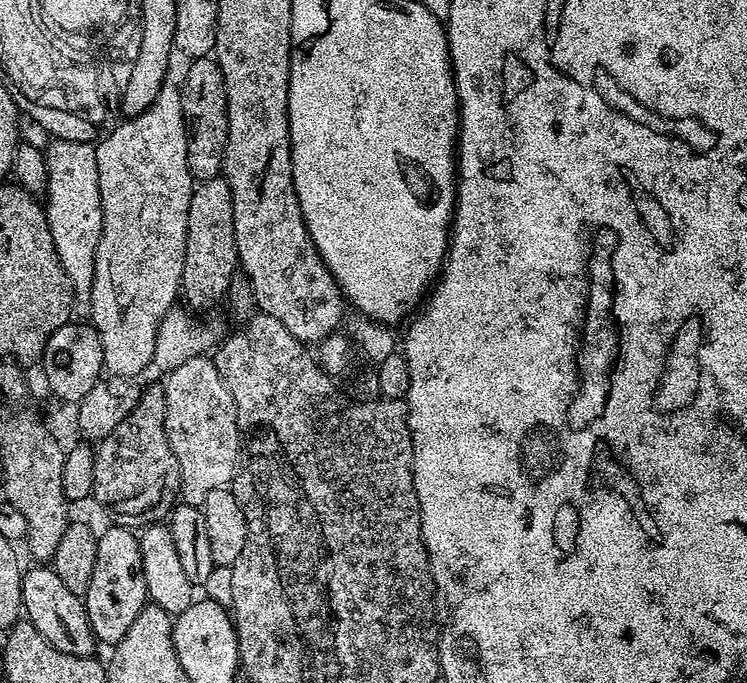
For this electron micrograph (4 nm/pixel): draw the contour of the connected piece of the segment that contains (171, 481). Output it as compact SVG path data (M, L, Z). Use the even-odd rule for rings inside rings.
M152 384L116 429L95 445L92 496L110 510L121 527L144 528L163 521L181 493L181 470L168 441L167 409L163 387Z

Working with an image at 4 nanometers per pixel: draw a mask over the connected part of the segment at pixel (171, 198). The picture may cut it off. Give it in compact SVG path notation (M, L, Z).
M165 82L160 92L149 103L142 114L121 119L121 124L109 136L104 136L100 144L95 145L98 158L98 190L102 194L102 238L98 242L98 254L94 258L94 290L92 291L91 327L95 328L98 338L102 342L104 367L116 376L136 376L144 367L153 363L155 353L155 339L158 338L159 326L163 318L174 308L176 296L181 295L184 279L184 259L186 258L186 234L188 233L188 215L190 214L190 198L194 181L188 165L188 122L184 114L182 91L172 82Z

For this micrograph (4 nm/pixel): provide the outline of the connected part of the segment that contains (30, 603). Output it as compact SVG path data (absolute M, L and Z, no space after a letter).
M32 566L23 573L23 584L21 594L23 598L23 615L27 623L32 624L62 654L74 654L75 656L92 656L98 641L92 627L90 618L84 609L81 597L70 592L69 587L58 578L58 574L52 566Z

